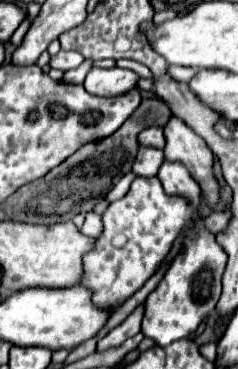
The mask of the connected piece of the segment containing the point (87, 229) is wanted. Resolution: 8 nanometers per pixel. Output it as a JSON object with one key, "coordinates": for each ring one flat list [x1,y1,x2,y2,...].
{"coordinates":[[88,212,86,220,84,220,84,226,82,226,82,232,88,234,88,236,100,236,102,230,104,230,102,216,96,214,96,212]]}

